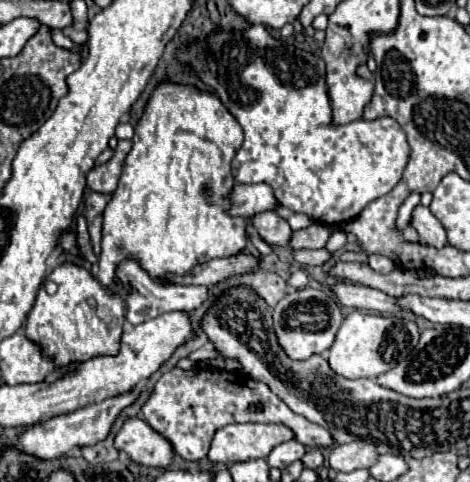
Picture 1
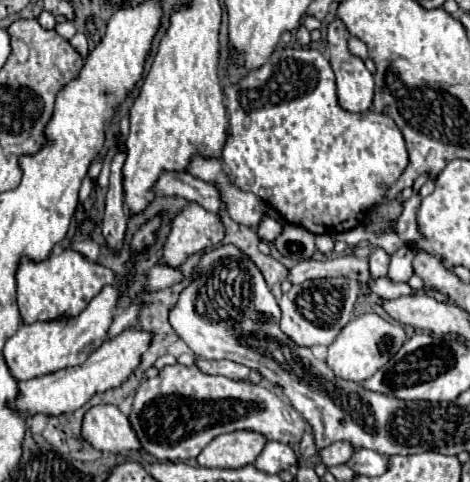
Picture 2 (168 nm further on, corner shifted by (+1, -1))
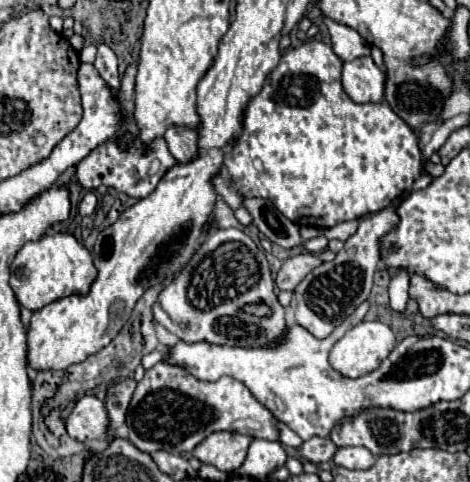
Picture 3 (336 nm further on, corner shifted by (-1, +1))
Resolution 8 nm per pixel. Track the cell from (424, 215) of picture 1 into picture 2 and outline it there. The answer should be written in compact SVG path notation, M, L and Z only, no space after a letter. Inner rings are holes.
M414 194L410 200L404 202L404 208L402 208L402 214L398 218L398 224L396 224L396 232L398 236L406 242L406 244L412 244L412 242L418 242L418 238L422 238L420 230L418 230L418 206L420 206L422 198L418 194Z

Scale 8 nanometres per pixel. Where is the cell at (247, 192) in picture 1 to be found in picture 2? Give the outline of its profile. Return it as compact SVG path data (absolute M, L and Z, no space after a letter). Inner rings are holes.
M162 174L154 186L156 194L162 196L180 196L186 200L194 200L204 206L208 212L218 212L222 208L222 192L218 186L210 182L202 182L192 174Z

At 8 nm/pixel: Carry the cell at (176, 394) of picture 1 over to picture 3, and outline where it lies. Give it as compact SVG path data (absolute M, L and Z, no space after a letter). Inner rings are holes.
M158 362L156 366L146 370L144 378L134 390L126 414L130 442L148 454L156 450L178 454L192 452L206 436L220 430L240 432L252 438L278 440L278 430L274 422L274 414L264 408L238 380L224 376L216 382L202 382L194 378L188 370L166 362Z

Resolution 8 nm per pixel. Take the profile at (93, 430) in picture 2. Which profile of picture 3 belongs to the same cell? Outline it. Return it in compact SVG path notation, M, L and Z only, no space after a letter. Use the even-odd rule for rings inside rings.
M84 394L76 400L72 412L66 418L66 432L74 440L112 440L114 436L108 432L108 414L104 402L92 394Z

